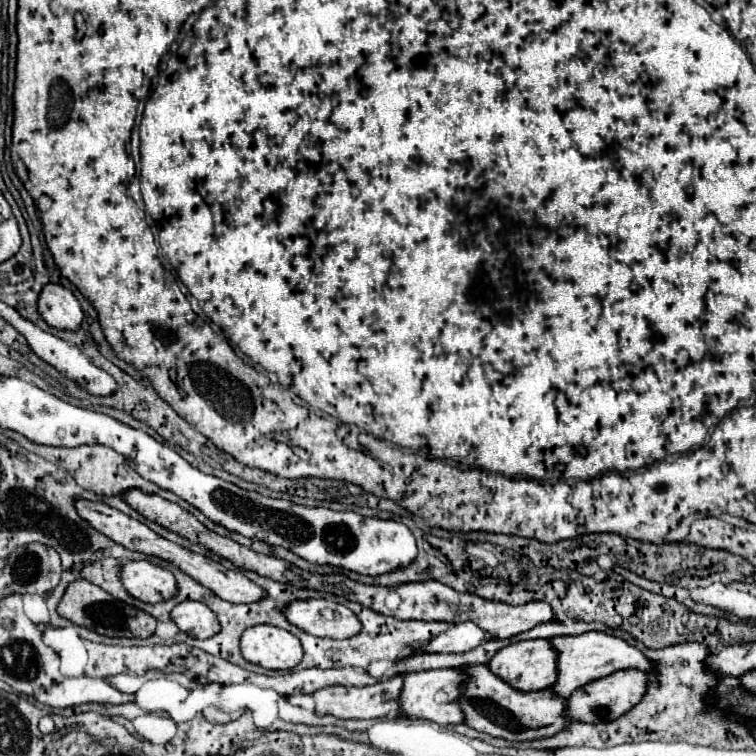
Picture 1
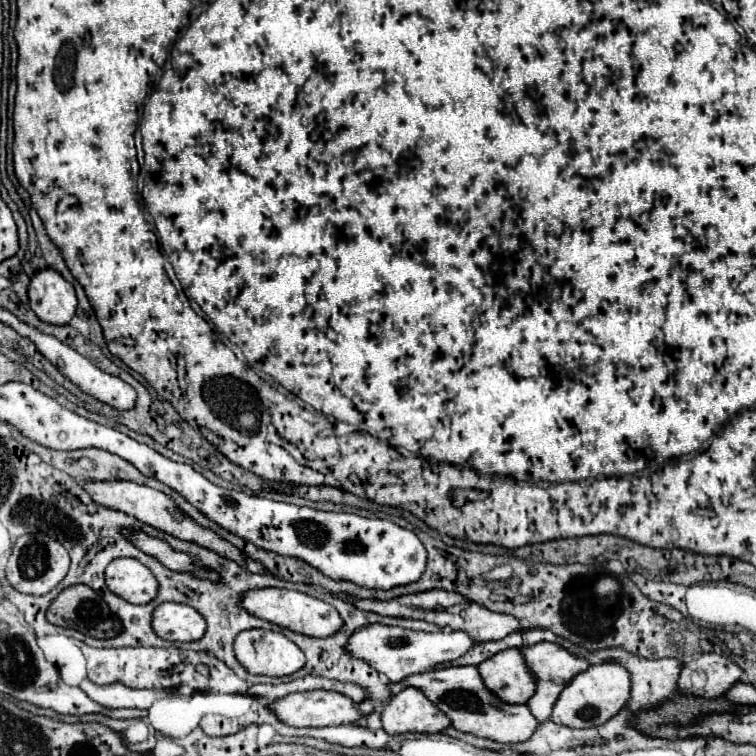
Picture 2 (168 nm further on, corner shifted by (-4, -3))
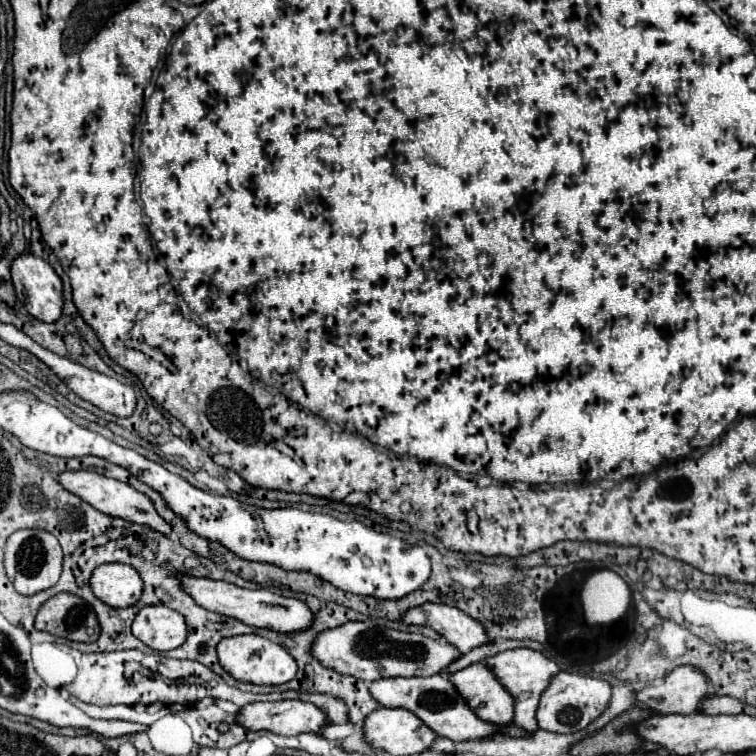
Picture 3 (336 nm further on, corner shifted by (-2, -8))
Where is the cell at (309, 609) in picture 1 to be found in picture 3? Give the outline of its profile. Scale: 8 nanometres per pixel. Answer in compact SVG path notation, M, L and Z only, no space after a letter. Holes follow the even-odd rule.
M177 575L177 579L181 583L181 589L187 595L191 595L197 605L201 605L209 611L215 611L219 615L239 619L251 627L267 627L267 629L281 631L281 633L293 633L293 631L307 629L313 621L313 615L305 603L301 603L299 599L281 597L267 589L251 591L251 589L241 589L237 585L231 585L227 581L215 581L209 577L193 577L193 575Z

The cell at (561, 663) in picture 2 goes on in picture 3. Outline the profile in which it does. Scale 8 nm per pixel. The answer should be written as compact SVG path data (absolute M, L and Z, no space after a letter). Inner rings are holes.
M533 649L503 651L499 655L489 657L489 661L485 661L485 665L489 665L489 669L493 669L493 673L497 673L497 681L501 681L501 685L505 685L505 689L509 689L509 693L513 693L513 701L515 701L513 723L529 733L537 731L535 709L539 705L539 697L541 697L543 689L549 685L549 679L555 673L559 673L559 667L551 659L547 659L543 653L533 651Z

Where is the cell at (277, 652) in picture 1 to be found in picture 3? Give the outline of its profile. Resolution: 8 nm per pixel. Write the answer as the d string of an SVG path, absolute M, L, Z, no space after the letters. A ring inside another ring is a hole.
M237 635L237 637L225 637L217 645L217 657L221 667L235 677L237 681L245 683L257 683L257 685L281 685L295 677L297 663L295 659L277 643L259 637L259 635Z

